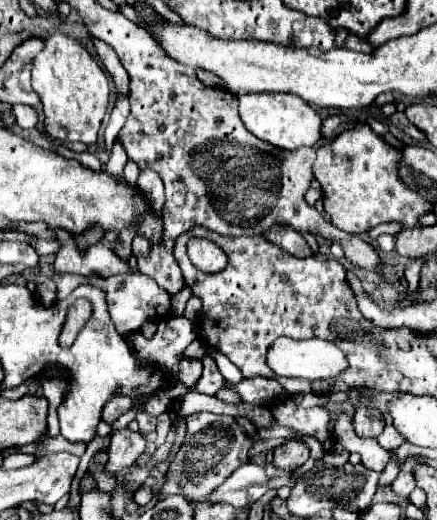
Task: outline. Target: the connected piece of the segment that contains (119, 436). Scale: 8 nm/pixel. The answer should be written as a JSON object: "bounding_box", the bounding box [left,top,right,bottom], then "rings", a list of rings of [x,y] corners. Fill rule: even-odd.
{"bounding_box":[106,429,146,473],"rings":[[[130,429],[114,431],[108,445],[108,463],[106,469],[110,473],[118,473],[124,467],[130,467],[146,449],[146,441],[140,433],[134,433]]]}

